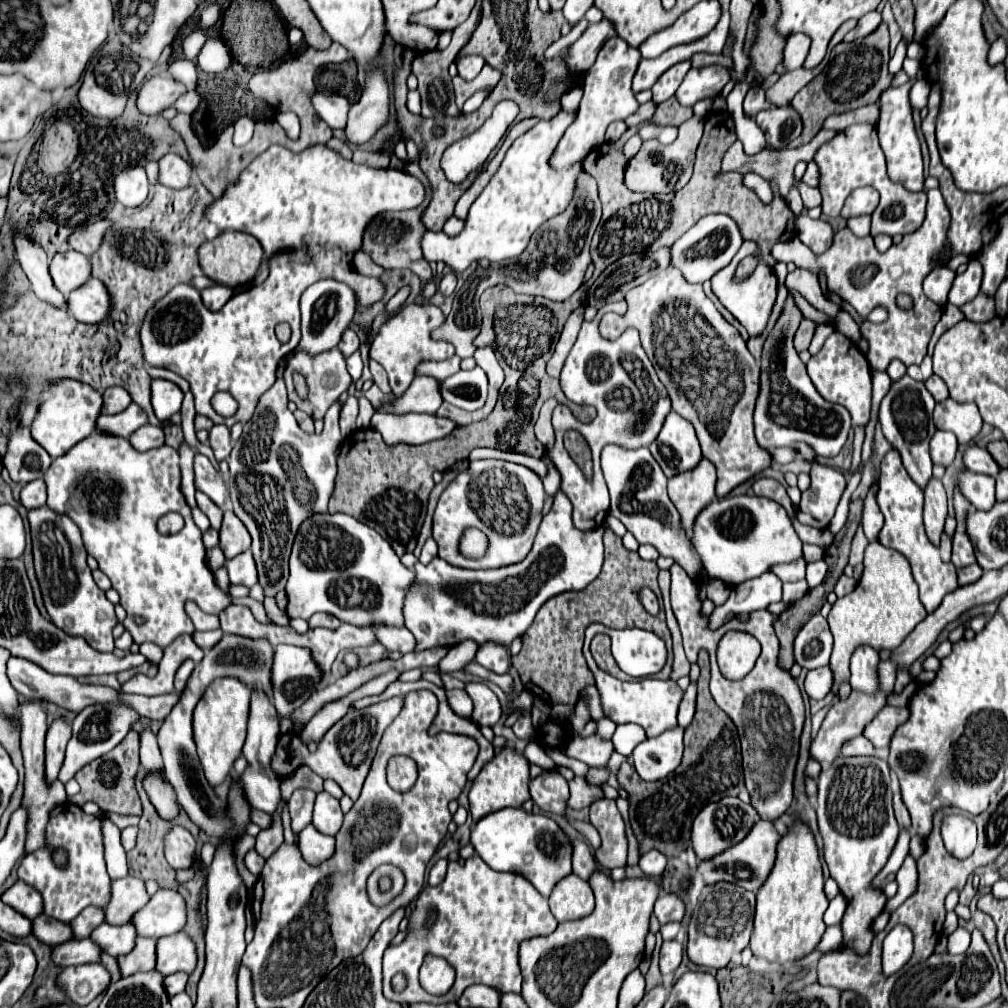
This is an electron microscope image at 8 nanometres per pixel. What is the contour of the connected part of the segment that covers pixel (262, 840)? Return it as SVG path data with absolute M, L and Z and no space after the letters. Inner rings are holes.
M280 803L280 807L278 807L278 813L272 815L272 817L274 817L272 827L270 827L270 829L262 829L262 831L258 833L258 837L256 837L256 851L258 851L264 859L268 859L270 853L274 853L274 851L282 845L282 841L284 841L284 837L282 837L280 813L282 813L282 803Z

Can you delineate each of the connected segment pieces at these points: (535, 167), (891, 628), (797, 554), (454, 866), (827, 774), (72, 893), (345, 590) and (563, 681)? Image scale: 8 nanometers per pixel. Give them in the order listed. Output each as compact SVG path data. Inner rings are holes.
M560 111L550 121L538 121L530 131L518 137L508 149L500 169L490 179L486 189L478 195L470 213L466 217L464 231L450 239L442 231L432 233L426 231L422 239L424 257L430 263L444 263L454 273L462 273L470 267L470 263L488 259L488 261L506 261L520 257L530 243L532 233L550 217L562 213L574 199L576 179L584 171L582 161L558 171L550 167L550 157L556 151L558 141L566 127L574 121L574 111Z
M878 541L870 543L864 553L862 579L850 595L832 605L828 615L830 631L834 635L834 653L830 659L834 675L832 691L838 693L840 685L850 679L850 657L854 649L860 645L870 645L872 649L896 649L926 615L928 613L918 599L918 585L912 579L906 557L890 547L882 547Z
M756 495L714 499L694 523L692 543L702 557L706 573L730 587L760 577L774 565L792 563L802 557L802 541L790 523L788 511L780 503Z
M478 855L464 863L450 861L446 879L438 887L426 887L420 893L416 909L410 913L410 933L398 945L384 951L384 997L400 1003L450 1003L458 1001L466 987L482 983L500 993L520 993L522 975L518 969L518 943L538 935L550 935L558 921L548 909L548 901L536 901L536 889L530 881L516 873L498 873L490 869ZM430 915L432 923L428 925ZM426 953L444 957L456 969L456 983L446 995L428 995L418 983L418 969ZM402 971L408 987L402 993L390 989L390 979Z
M838 757L834 765L820 773L816 813L824 841L824 861L848 901L842 919L842 945L866 955L874 941L872 923L888 900L882 890L872 887L872 881L886 865L900 833L892 811L888 763L878 757Z
M72 803L58 805L50 813L46 837L50 845L58 845L68 851L66 869L58 869L52 863L48 849L38 849L36 853L22 857L18 865L18 877L42 893L46 915L56 921L70 923L88 905L104 909L110 901L110 877L106 873L104 863L104 843L102 843L104 839L100 817L86 815L78 805Z
M322 513L318 517L310 517L310 521L302 523L290 555L286 613L288 617L300 617L290 619L290 627L298 633L306 633L309 629L306 621L314 613L330 613L342 623L356 627L376 625L376 637L388 651L414 653L414 635L408 629L394 629L404 627L402 607L414 581L416 573L404 567L390 543L368 525L362 525L350 515Z
M604 527L604 549L606 559L602 573L592 581L584 591L578 593L560 593L558 597L552 597L542 605L538 611L538 617L534 619L534 625L522 635L524 645L522 651L512 657L512 665L516 667L522 685L526 691L536 693L542 697L548 705L576 705L580 691L588 685L594 685L594 675L586 665L586 659L582 655L582 643L584 643L584 629L586 625L598 621L606 627L666 627L664 609L660 607L658 615L650 615L644 605L640 603L640 589L650 587L658 601L660 589L658 589L658 567L654 561L642 561L636 551L628 551L622 545L622 539L608 527ZM624 553L628 557L624 559Z

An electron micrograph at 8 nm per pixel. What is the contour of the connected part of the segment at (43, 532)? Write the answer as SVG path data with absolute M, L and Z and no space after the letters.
M50 507L32 509L28 513L28 521L32 531L36 575L42 587L50 621L54 621L54 625L70 635L84 637L96 651L112 651L112 627L118 623L118 619L114 613L114 605L92 579L92 571L86 563L88 553L82 543L80 527L70 517L60 515Z

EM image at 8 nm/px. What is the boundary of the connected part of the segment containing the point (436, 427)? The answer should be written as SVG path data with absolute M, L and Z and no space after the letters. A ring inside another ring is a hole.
M374 413L372 427L378 429L388 445L410 443L422 445L428 441L442 439L450 435L458 425L448 417L426 415L426 413L406 413L406 415L390 415L390 413Z

